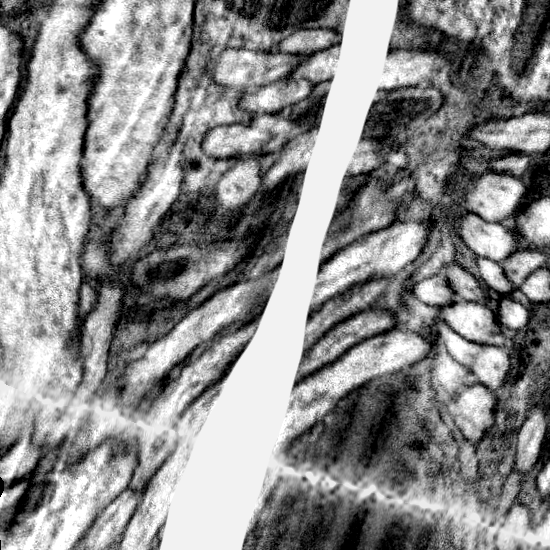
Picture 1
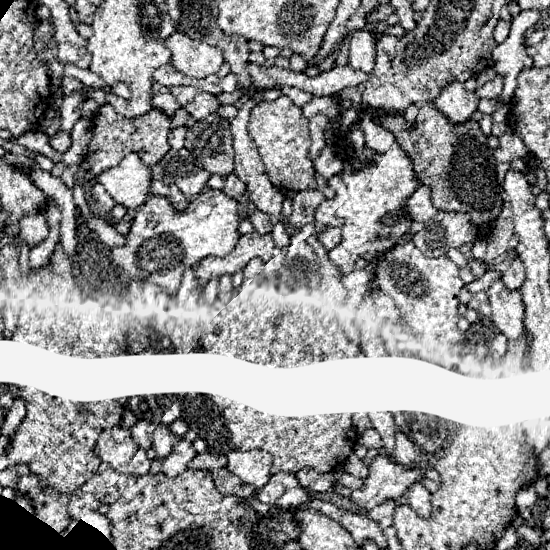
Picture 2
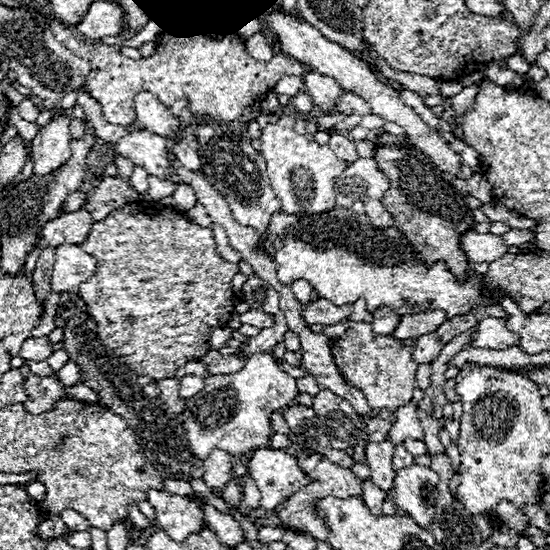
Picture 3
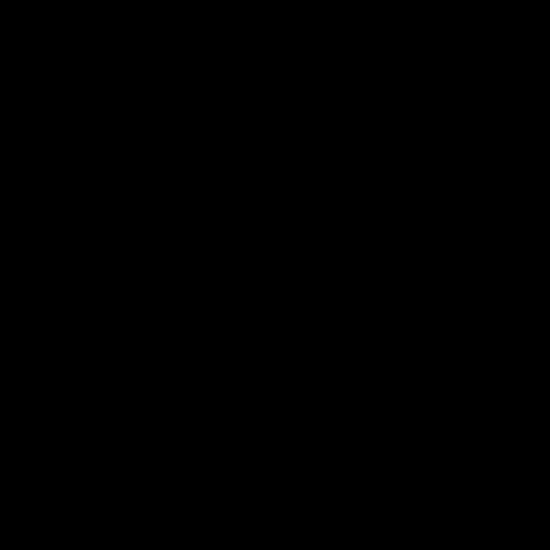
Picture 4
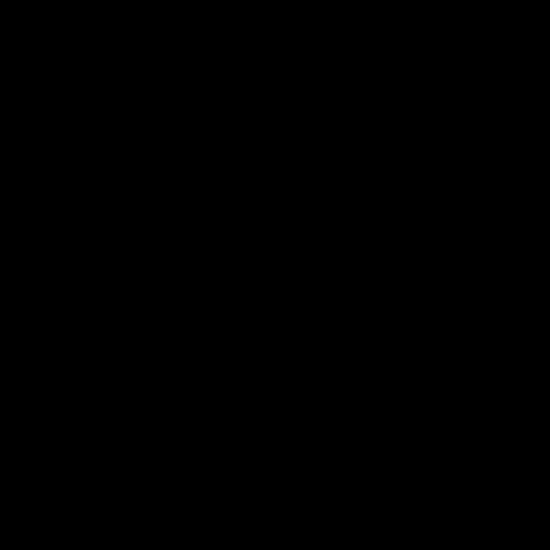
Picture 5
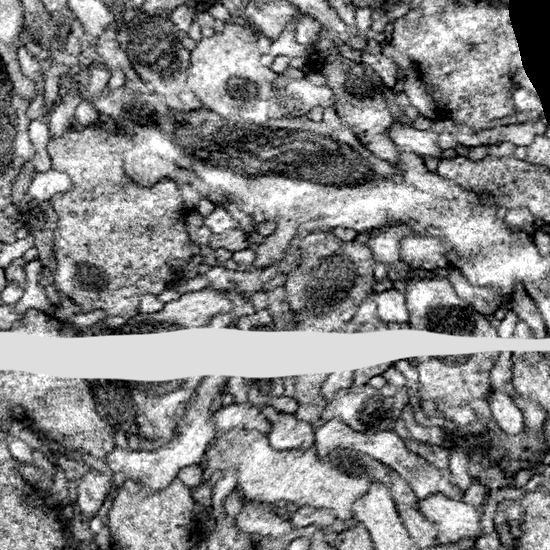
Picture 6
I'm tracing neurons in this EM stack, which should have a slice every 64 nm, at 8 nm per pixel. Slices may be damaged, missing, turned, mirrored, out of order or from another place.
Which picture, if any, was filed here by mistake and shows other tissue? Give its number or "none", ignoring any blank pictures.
1

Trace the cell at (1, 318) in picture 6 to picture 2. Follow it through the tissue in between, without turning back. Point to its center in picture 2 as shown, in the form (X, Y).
(113, 446)

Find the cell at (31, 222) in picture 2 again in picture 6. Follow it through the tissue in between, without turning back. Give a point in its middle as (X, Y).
(188, 444)

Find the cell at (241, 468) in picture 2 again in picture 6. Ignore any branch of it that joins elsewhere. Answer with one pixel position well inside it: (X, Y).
(45, 185)

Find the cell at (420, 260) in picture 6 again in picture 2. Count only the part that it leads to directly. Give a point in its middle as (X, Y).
(362, 51)

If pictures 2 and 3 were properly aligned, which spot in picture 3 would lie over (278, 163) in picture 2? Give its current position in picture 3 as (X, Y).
(354, 360)

